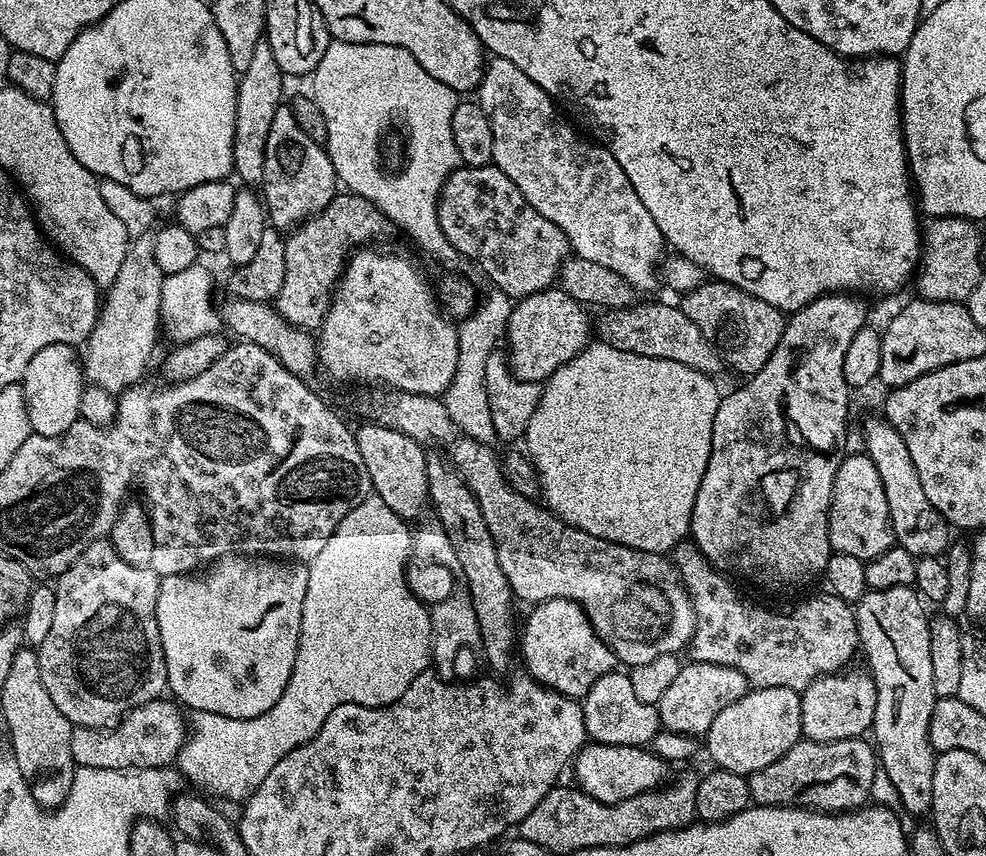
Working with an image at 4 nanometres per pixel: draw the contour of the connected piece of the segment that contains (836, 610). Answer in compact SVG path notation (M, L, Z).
M677 544L674 563L696 611L696 629L686 649L692 660L736 668L752 688L786 686L803 690L819 676L847 669L858 656L860 635L856 633L856 614L849 601L823 594L802 601L788 613L771 612L743 600L727 580L729 577L712 565L695 544Z

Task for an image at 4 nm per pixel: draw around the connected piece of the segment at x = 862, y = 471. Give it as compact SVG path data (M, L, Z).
M867 454L845 455L840 461L828 511L828 544L833 552L850 554L865 562L894 547L890 506L886 506L882 474L878 474L878 466L870 462Z

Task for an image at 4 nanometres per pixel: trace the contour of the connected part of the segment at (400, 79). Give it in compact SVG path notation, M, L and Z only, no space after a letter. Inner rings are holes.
M332 40L326 54L322 54L322 62L312 71L310 77L312 89L310 95L318 102L322 114L326 118L326 134L328 142L326 151L336 171L336 179L347 191L356 196L366 198L393 225L396 224L421 248L422 251L441 260L444 264L457 263L458 257L454 246L446 234L442 234L442 226L438 222L438 202L440 191L450 178L455 168L461 167L458 146L454 146L454 130L452 119L458 103L458 94L446 82L438 82L438 78L430 78L422 66L406 50L398 46L385 44L351 44L341 40ZM397 116L404 127L404 136L408 139L408 157L404 160L400 172L387 172L380 165L380 139L388 128L388 123Z

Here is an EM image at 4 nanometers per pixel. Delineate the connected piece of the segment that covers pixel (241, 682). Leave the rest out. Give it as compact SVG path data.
M259 554L221 556L203 570L163 577L156 617L166 658L167 691L192 712L222 714L226 718L258 718L258 714L266 714L282 698L282 690L290 682L290 670L294 670L307 581L307 563Z

